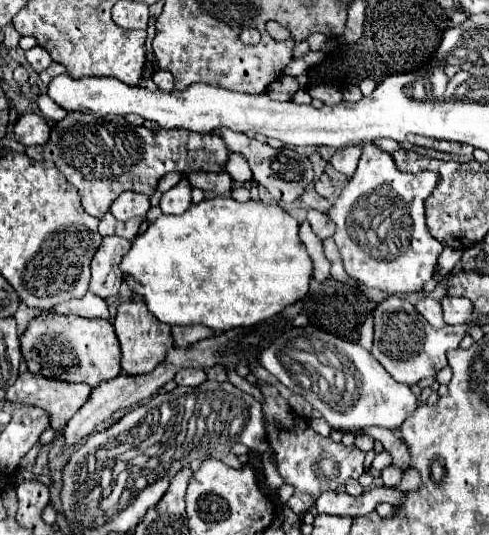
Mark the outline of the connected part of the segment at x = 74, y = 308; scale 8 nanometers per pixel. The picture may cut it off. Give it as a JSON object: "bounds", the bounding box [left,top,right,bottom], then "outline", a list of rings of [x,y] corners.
{"bounds":[56,291,110,321],"outline":[[[90,291],[82,299],[70,299],[66,303],[60,303],[56,307],[56,313],[60,313],[60,315],[74,313],[74,315],[80,315],[86,319],[106,319],[106,321],[110,319],[110,311],[108,311],[106,301]]]}

